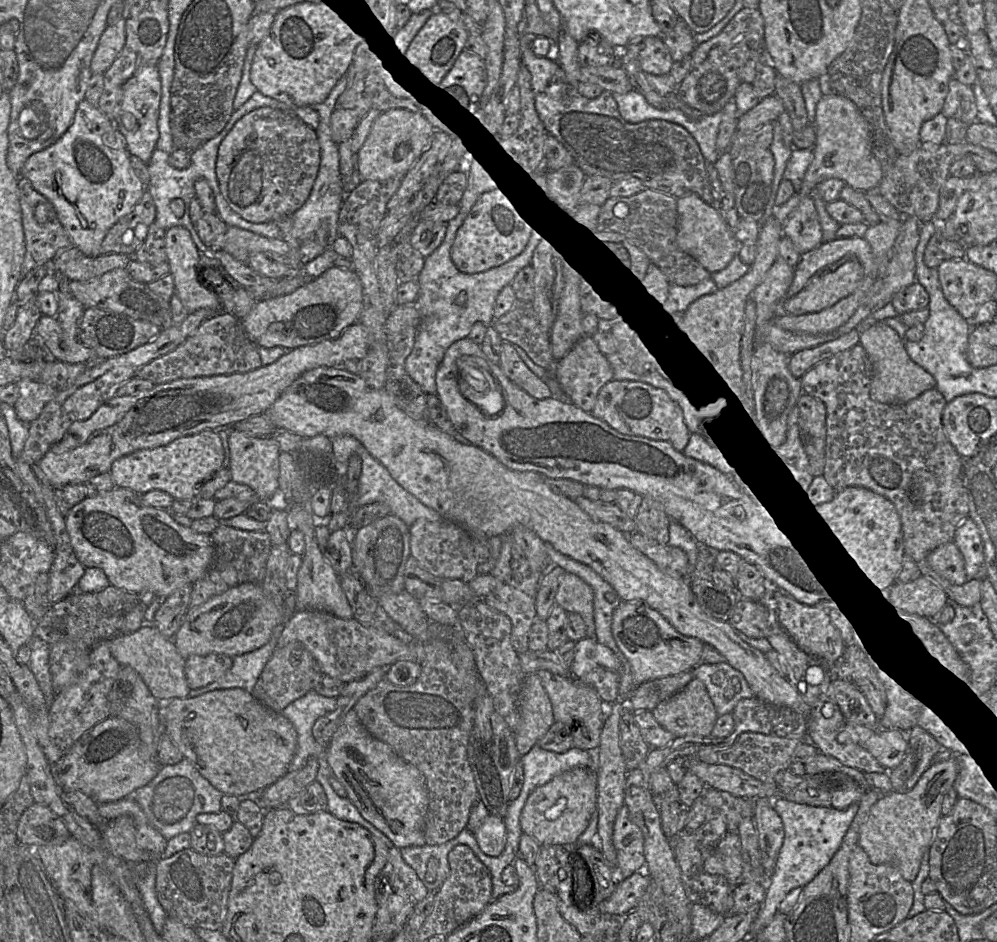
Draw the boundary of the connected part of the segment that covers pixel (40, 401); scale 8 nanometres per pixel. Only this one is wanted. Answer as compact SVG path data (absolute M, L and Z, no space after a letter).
M22 379L16 385L19 396L13 407L18 419L27 424L34 421L58 393L53 387L30 379Z

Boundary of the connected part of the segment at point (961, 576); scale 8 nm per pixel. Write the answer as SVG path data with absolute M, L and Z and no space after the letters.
M954 541L944 543L927 557L929 566L953 584L961 585L970 578L965 571L965 562L962 553Z

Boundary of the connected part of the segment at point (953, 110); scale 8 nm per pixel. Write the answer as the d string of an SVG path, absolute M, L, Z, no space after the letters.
M955 77L949 82L942 113L947 119L955 118L968 126L981 121L978 120L979 112L972 87L960 83Z

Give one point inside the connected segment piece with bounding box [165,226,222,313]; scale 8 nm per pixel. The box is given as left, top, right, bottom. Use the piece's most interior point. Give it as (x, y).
(183, 257)

